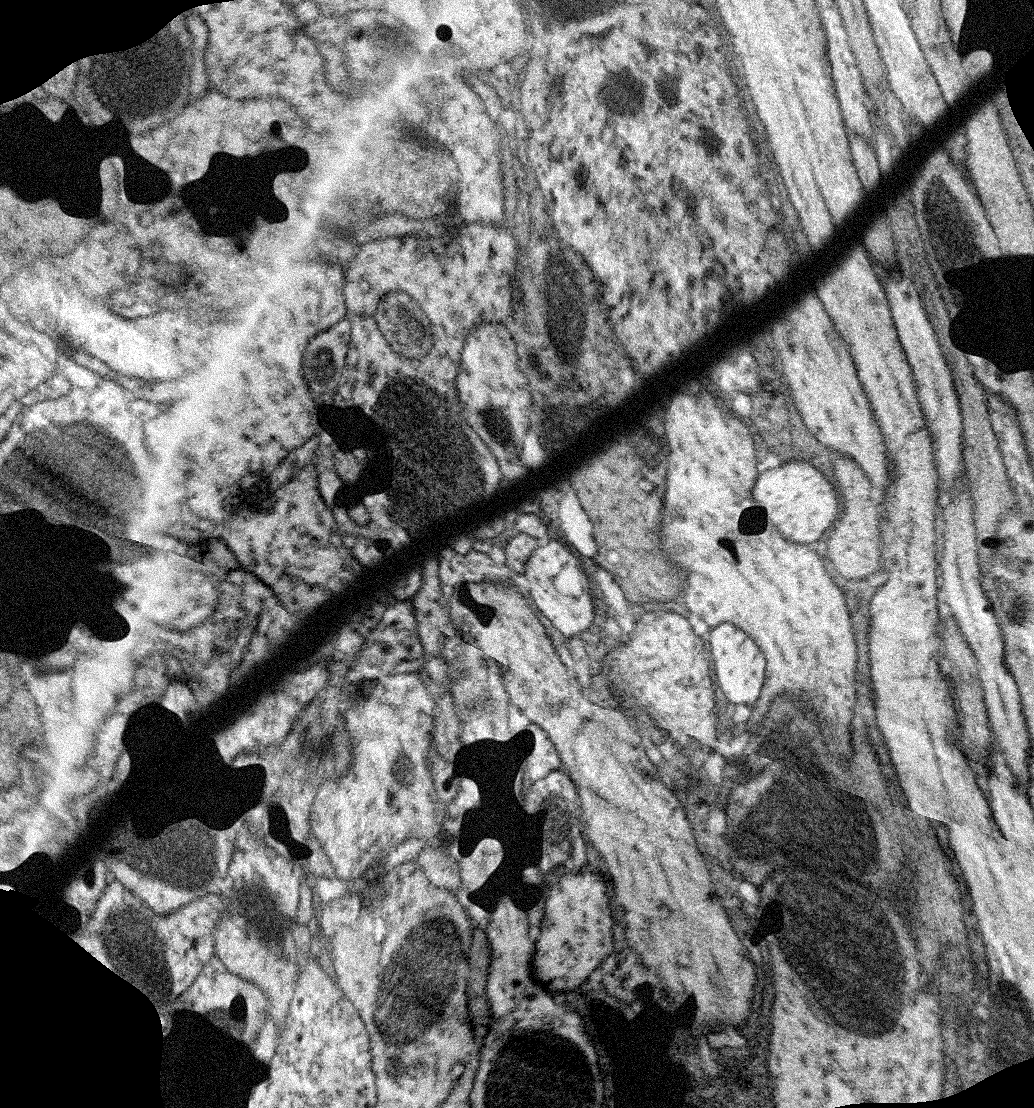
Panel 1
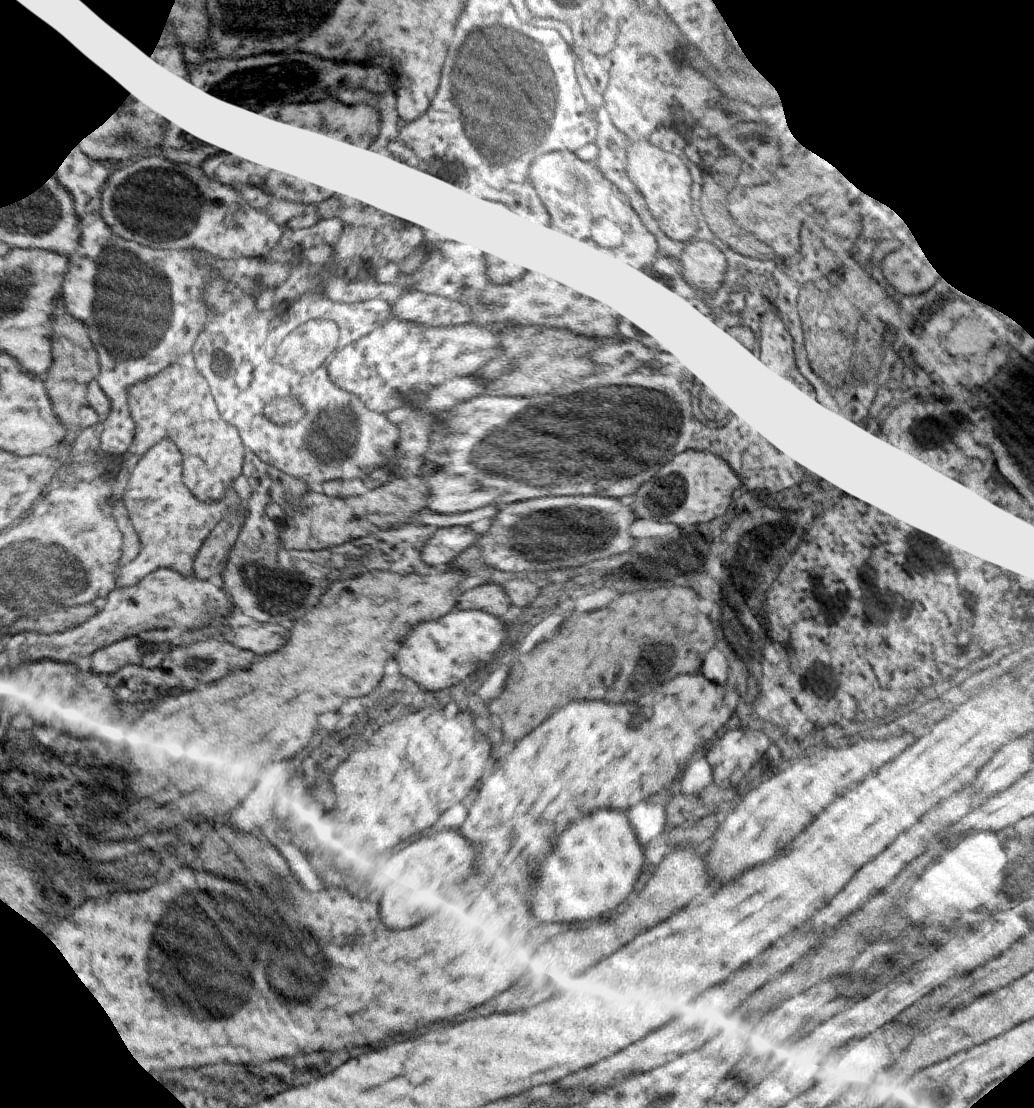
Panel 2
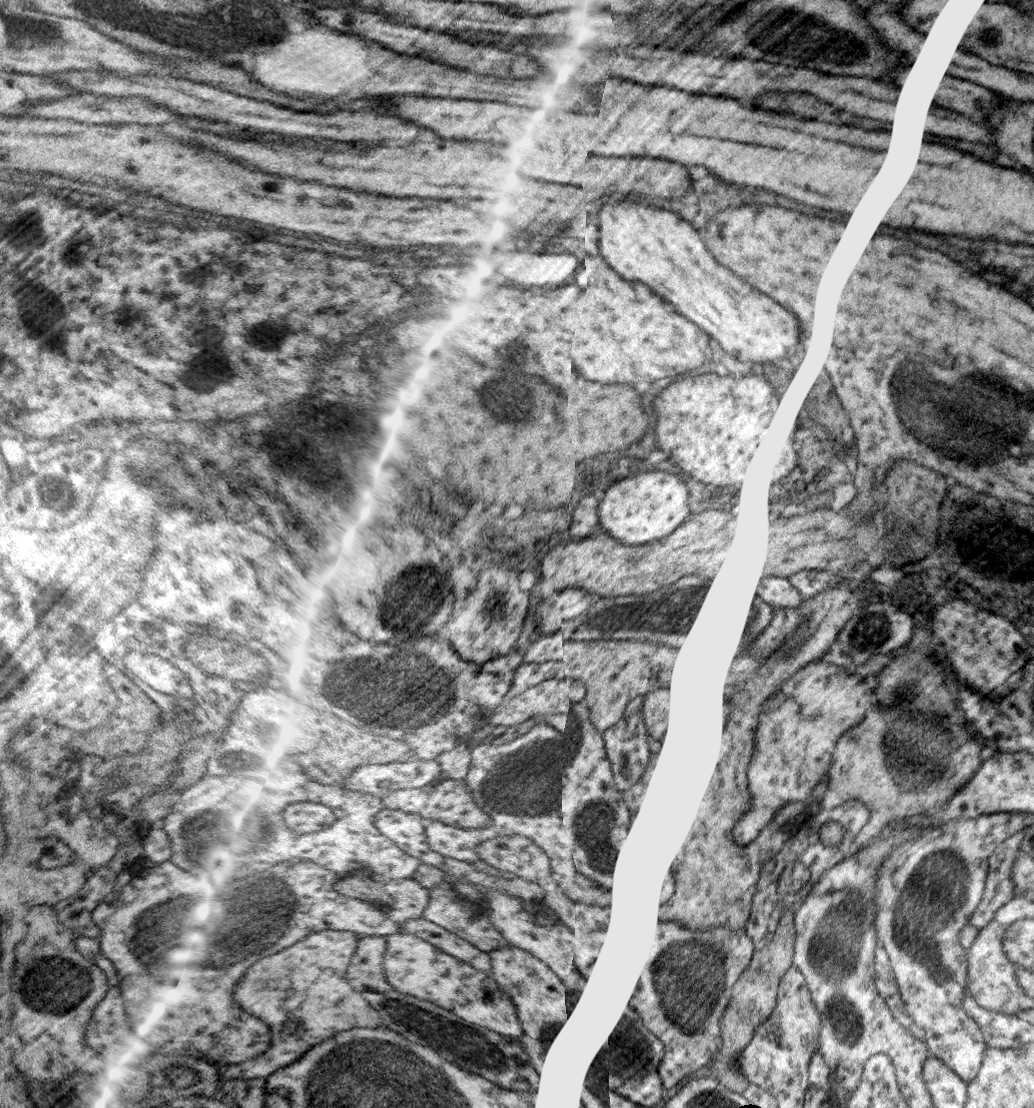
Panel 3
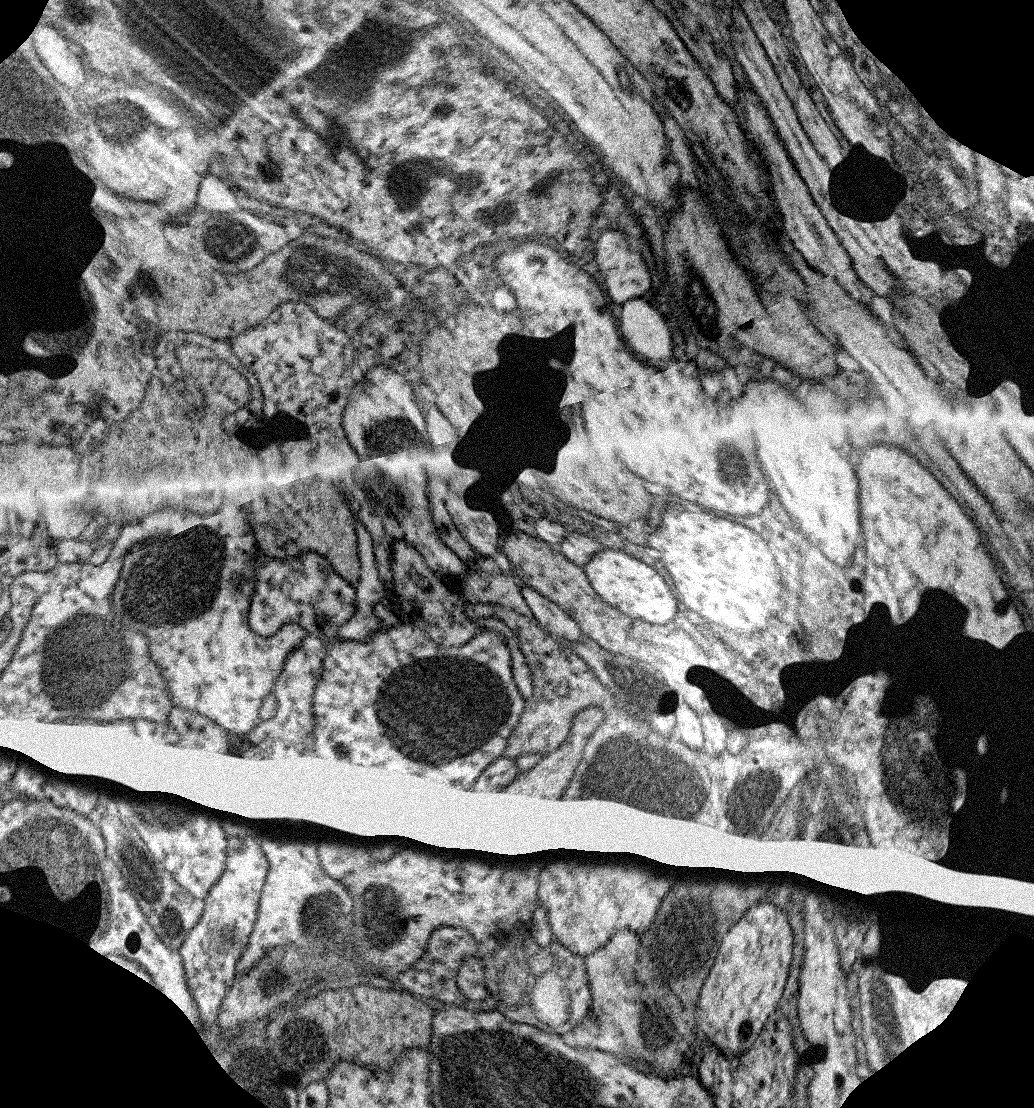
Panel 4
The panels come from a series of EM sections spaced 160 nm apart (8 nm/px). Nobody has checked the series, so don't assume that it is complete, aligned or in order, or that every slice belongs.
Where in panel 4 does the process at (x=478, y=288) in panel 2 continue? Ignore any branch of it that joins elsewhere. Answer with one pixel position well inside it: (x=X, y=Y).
(x=187, y=580)

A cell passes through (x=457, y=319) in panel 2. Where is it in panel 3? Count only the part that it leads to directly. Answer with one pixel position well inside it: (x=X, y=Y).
(x=403, y=826)

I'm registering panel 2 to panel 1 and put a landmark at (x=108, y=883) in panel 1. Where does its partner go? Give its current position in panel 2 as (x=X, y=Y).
(x=70, y=256)

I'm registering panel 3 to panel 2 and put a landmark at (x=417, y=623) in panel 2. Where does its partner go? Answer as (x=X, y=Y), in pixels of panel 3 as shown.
(x=645, y=534)

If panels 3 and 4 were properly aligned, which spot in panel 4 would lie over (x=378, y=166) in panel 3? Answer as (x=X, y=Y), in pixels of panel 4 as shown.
(x=681, y=119)

